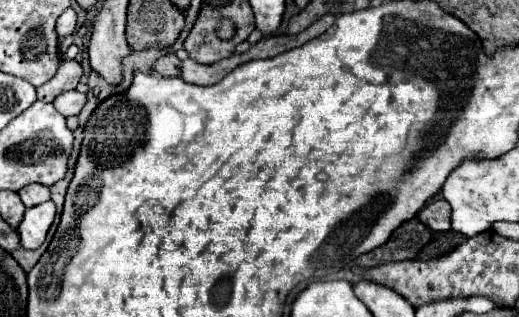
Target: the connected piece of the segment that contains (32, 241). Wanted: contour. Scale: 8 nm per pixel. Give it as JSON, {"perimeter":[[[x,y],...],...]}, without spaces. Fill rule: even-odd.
{"perimeter":[[[52,201],[40,203],[24,211],[24,219],[18,225],[20,243],[24,249],[36,249],[44,243],[48,229],[54,221],[54,215],[56,215],[56,207]]]}

